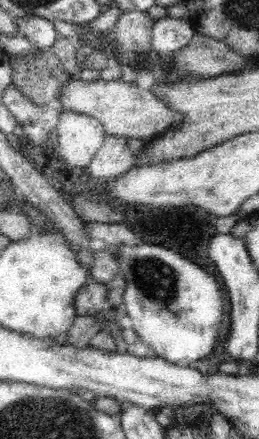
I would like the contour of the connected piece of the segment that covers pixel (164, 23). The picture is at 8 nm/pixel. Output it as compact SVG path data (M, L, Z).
M168 16L154 21L151 31L152 48L160 54L170 54L184 48L194 35L190 21Z

